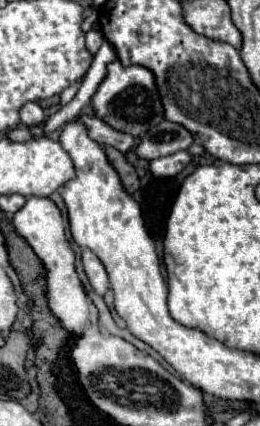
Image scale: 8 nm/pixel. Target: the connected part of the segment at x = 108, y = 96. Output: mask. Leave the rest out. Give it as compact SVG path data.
M114 60L106 66L106 76L100 82L98 90L94 92L94 96L90 100L90 108L94 110L94 114L98 118L102 118L102 122L112 126L114 130L126 132L126 134L136 136L136 138L164 120L162 118L164 112L162 112L160 96L158 96L156 86L154 86L152 72L142 68L142 66L124 68L118 60Z

